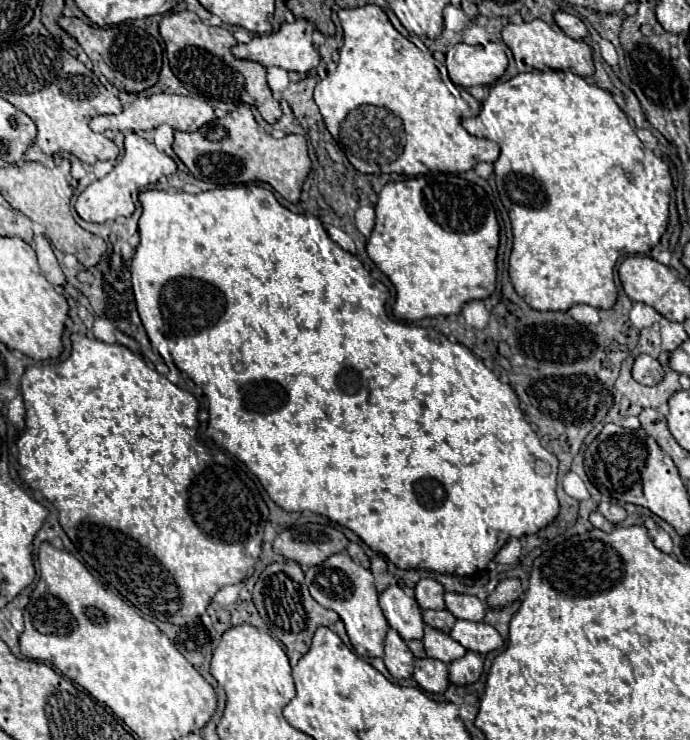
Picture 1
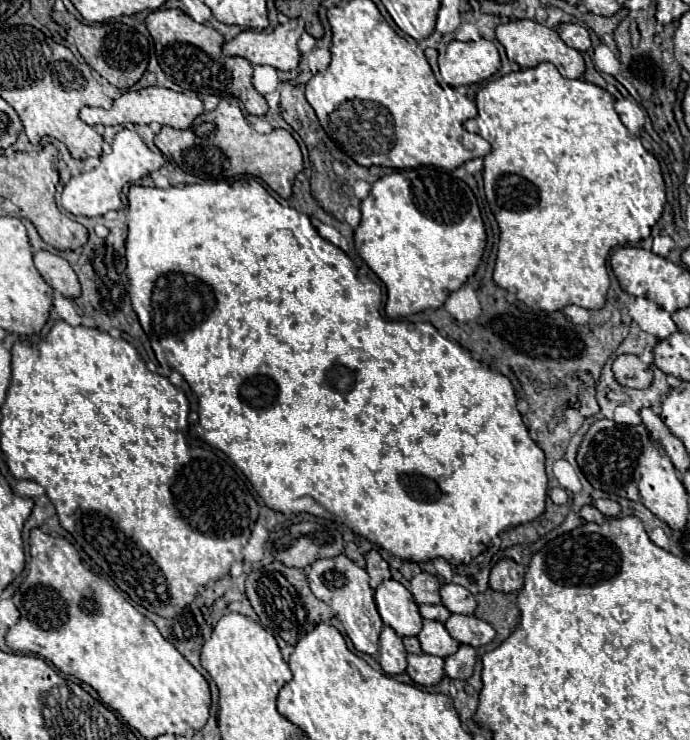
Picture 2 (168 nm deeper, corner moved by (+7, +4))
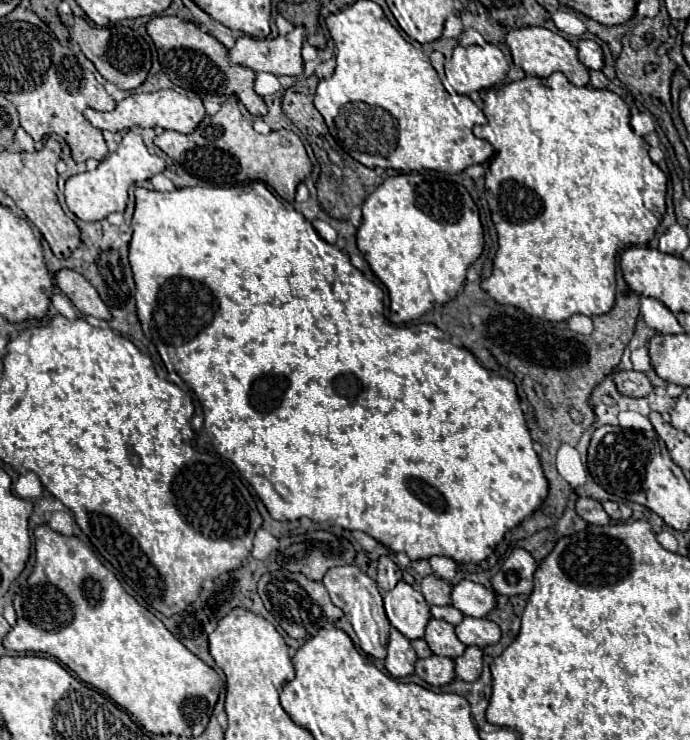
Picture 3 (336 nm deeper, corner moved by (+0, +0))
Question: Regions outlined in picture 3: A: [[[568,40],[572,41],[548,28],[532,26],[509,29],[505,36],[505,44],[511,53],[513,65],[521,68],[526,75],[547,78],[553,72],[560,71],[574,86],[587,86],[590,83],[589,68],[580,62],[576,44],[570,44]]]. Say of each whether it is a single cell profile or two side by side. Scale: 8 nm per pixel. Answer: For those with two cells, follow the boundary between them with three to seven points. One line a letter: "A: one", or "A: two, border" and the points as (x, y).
A: one

